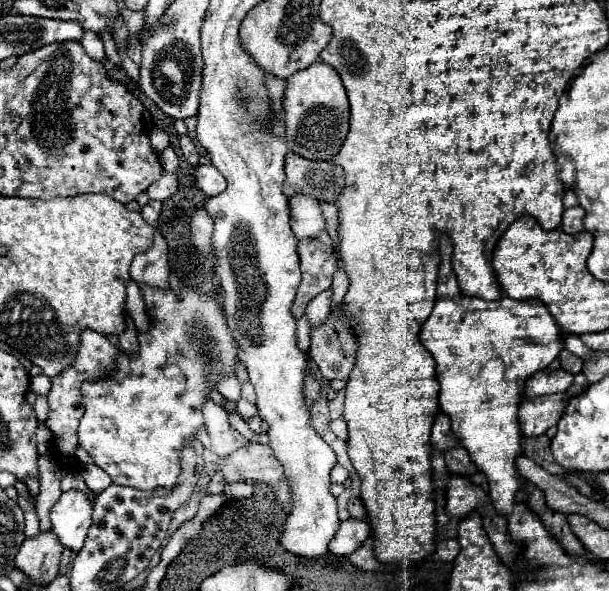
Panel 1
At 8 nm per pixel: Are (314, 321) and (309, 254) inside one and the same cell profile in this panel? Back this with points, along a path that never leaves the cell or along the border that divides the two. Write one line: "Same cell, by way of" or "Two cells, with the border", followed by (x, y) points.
Two cells, with the border (307, 315), (309, 302), (312, 302), (313, 298), (316, 298), (319, 294), (326, 293), (327, 290), (331, 289)

